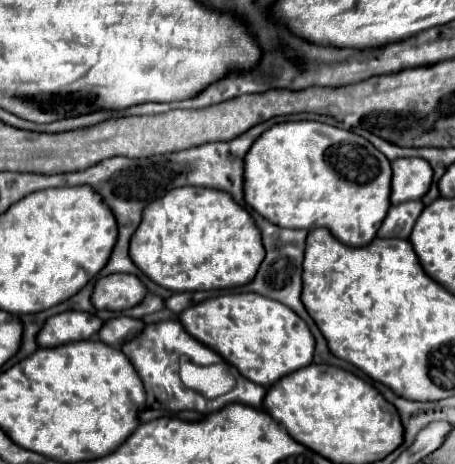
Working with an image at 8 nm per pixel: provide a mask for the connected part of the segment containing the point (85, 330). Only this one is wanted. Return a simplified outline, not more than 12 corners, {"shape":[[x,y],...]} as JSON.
{"shape":[[65,311],[45,321],[39,347],[91,339],[103,321]]}

